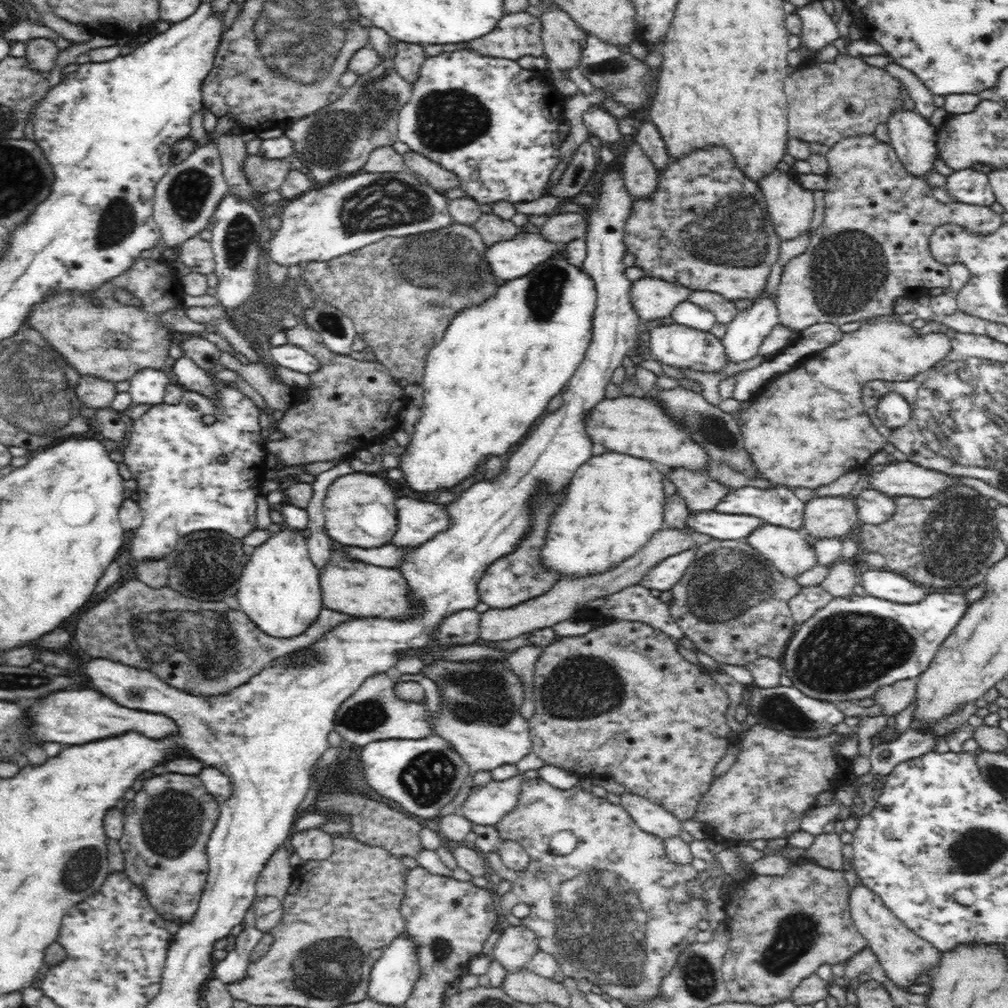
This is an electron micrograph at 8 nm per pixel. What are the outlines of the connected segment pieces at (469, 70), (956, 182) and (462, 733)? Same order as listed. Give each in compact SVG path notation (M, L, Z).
M466 49L454 52L442 52L434 57L427 57L423 62L419 77L413 84L412 94L407 103L400 108L398 114L398 140L410 147L410 150L422 154L425 158L436 162L436 165L452 172L459 178L461 187L469 197L482 205L492 205L496 202L506 201L510 203L536 201L545 195L548 182L552 178L553 171L560 166L560 132L558 124L562 122L562 110L564 102L562 92L557 84L548 84L542 80L542 72L536 72L536 78L532 72L524 72L515 60L508 60L496 56L480 55L476 51Z
M971 168L958 171L944 171L944 191L956 202L991 207L996 198L989 184L989 178L982 172L974 172Z
M437 662L425 666L422 674L436 682L442 692L442 704L437 719L432 722L432 733L446 738L454 746L472 775L480 771L490 772L498 766L515 765L534 751L528 721L520 714L524 702L523 682L505 666L505 662Z

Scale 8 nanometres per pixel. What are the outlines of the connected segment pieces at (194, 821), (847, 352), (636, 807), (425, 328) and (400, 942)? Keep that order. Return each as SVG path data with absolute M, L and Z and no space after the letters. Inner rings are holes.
M164 773L164 776L154 776L154 778L146 780L142 790L136 794L136 798L132 802L128 802L128 806L124 810L124 828L122 836L118 840L125 858L122 871L129 876L129 880L133 884L143 889L149 904L166 922L174 921L184 924L195 916L200 896L206 886L209 868L207 842L216 820L220 818L221 803L207 792L198 775ZM144 790L150 796L148 802L144 802Z
M900 312L868 318L855 331L843 333L836 342L805 359L785 373L776 374L766 383L746 410L740 411L740 428L744 448L760 478L774 486L816 489L830 484L842 474L860 471L868 459L887 445L886 438L872 425L862 404L862 388L870 380L902 382L912 380L916 374L926 372L939 360L946 360L951 340L944 333L923 336L917 329L902 321Z
M629 792L621 796L619 804L642 830L663 839L680 837L682 821L659 804Z
M453 224L439 232L386 237L326 262L308 262L301 275L318 298L351 319L357 334L367 342L368 354L372 354L375 362L384 365L394 378L403 383L421 384L427 354L440 342L453 316L466 306L472 306L472 302L488 298L488 294L496 290L496 277L485 260L487 248L473 226Z
M402 932L396 936L390 945L384 946L381 957L373 963L371 973L369 974L369 987L367 996L375 1002L381 1002L384 1005L405 1006L408 996L410 996L415 982L418 980L418 974L421 970L418 957L416 956L418 945L408 933Z

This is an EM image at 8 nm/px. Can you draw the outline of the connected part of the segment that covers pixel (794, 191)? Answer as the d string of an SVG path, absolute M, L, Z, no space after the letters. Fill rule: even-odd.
M774 170L772 174L760 180L759 188L763 191L765 207L772 220L774 231L781 241L794 239L808 232L813 216L815 203L813 191L800 186L794 174Z

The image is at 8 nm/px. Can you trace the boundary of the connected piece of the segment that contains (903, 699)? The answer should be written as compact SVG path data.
M905 679L894 685L881 687L872 694L874 705L880 706L884 717L895 717L901 711L911 706L916 694L917 685L915 679Z

